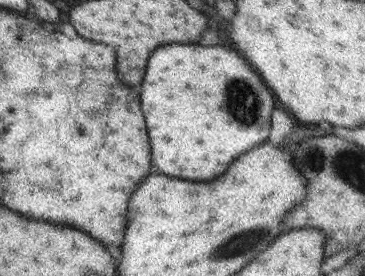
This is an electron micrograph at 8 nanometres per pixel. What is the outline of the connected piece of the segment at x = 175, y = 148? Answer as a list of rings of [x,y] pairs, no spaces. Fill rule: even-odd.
[[[163,45],[149,57],[145,77],[141,81],[141,109],[149,129],[153,167],[169,177],[213,181],[219,177],[219,173],[225,173],[231,161],[235,161],[239,155],[267,141],[271,127],[269,117],[275,109],[275,97],[261,77],[251,69],[251,65],[229,47]]]

